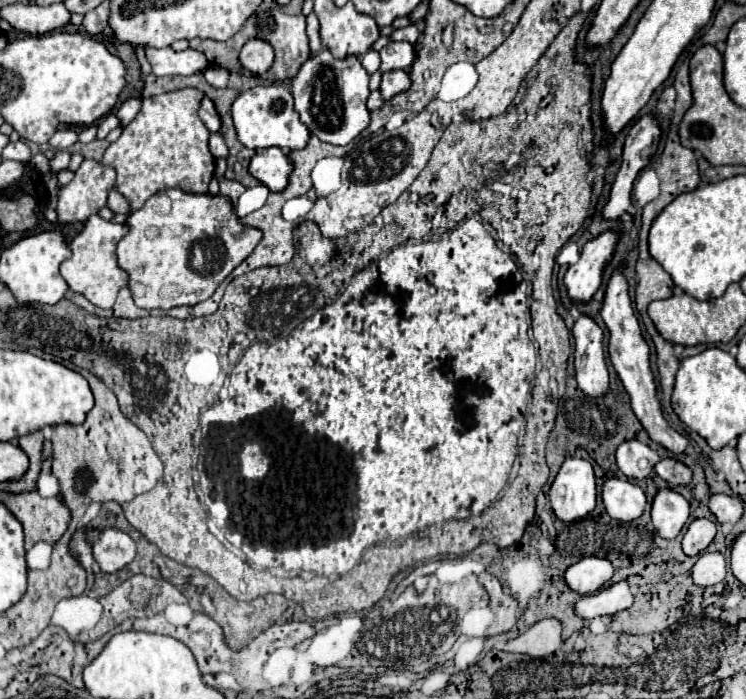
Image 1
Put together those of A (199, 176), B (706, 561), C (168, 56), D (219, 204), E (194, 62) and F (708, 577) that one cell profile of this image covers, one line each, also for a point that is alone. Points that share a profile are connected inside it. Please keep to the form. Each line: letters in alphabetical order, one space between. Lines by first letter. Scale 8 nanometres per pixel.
A
B F
C E
D

